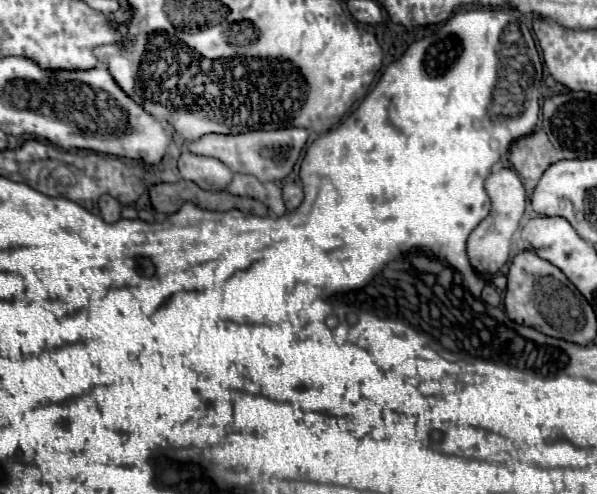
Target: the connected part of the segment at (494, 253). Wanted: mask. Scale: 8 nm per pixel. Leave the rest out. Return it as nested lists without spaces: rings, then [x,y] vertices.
[[[508,167],[492,173],[486,179],[484,187],[486,187],[486,193],[492,201],[492,209],[490,209],[488,217],[468,237],[468,259],[470,259],[470,265],[482,277],[492,277],[508,261],[510,239],[516,233],[520,217],[524,215],[524,209],[526,209],[526,191],[524,191],[524,185],[520,183],[520,177]]]

